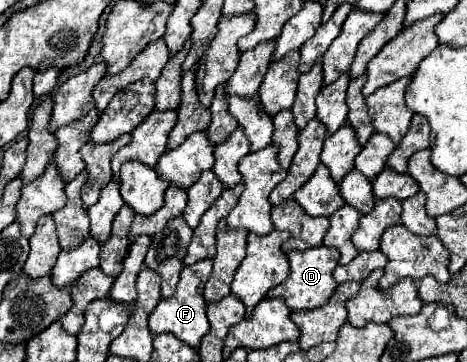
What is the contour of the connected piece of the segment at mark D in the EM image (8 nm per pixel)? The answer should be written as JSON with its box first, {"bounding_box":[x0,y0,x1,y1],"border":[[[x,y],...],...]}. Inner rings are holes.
{"bounding_box":[268,245,340,311],"border":[[[320,245],[320,247],[312,247],[312,249],[306,249],[306,251],[290,251],[288,253],[288,259],[290,259],[290,275],[284,283],[280,283],[278,287],[274,287],[268,297],[282,297],[288,303],[302,303],[302,305],[288,305],[292,311],[300,311],[300,309],[316,309],[320,305],[324,305],[334,289],[336,289],[336,281],[332,277],[332,271],[336,269],[338,265],[338,259],[340,259],[340,253],[332,247],[326,247],[326,245]]]}

